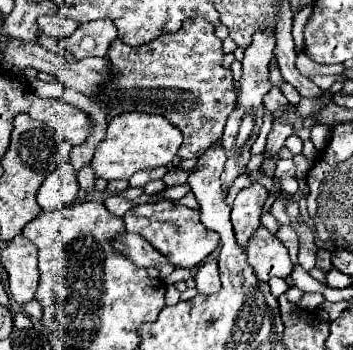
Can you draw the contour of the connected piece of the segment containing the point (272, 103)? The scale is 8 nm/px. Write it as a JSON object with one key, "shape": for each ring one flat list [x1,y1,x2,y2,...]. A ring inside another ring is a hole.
{"shape":[[271,88,269,94,263,98,263,106,265,106,269,112,275,112,275,110,281,108,285,102,287,102,287,98,283,96,283,92,281,92,279,88]]}

